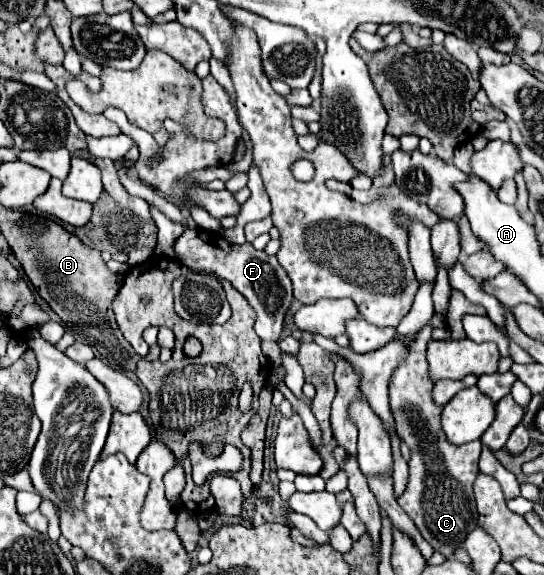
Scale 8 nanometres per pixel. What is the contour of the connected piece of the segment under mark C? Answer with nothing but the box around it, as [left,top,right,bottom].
[388,324,480,556]

